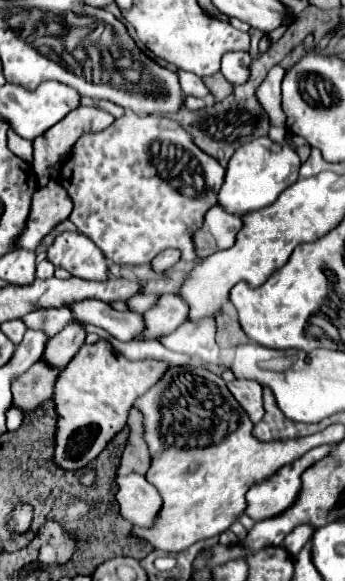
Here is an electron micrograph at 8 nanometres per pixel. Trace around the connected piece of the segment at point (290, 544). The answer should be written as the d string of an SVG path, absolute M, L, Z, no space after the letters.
M301 525L301 527L295 527L295 531L283 541L283 547L291 553L291 555L297 555L299 549L307 543L307 539L311 537L313 533L313 527L311 525Z

